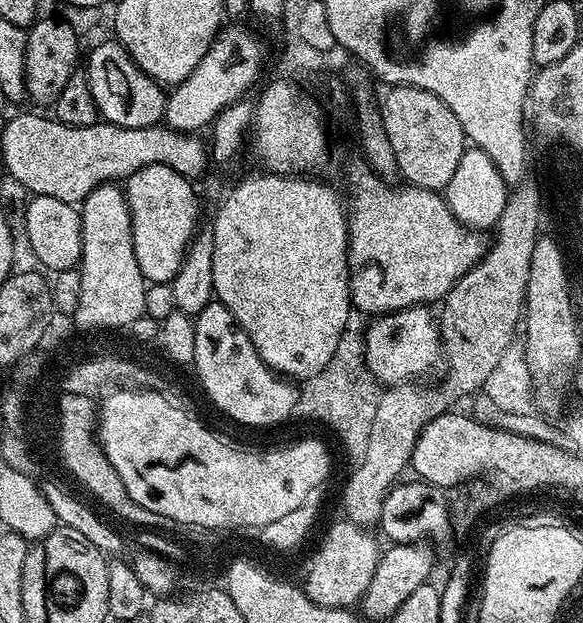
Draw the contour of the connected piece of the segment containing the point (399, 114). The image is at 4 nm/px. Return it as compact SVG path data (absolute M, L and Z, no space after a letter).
M390 86L387 91L380 98L382 123L384 132L388 132L392 152L396 152L399 175L411 186L445 191L448 180L452 180L456 172L456 164L460 164L460 156L468 149L468 139L464 128L460 128L460 120L456 120L452 108L448 108L440 96L432 96L432 92L424 88Z

